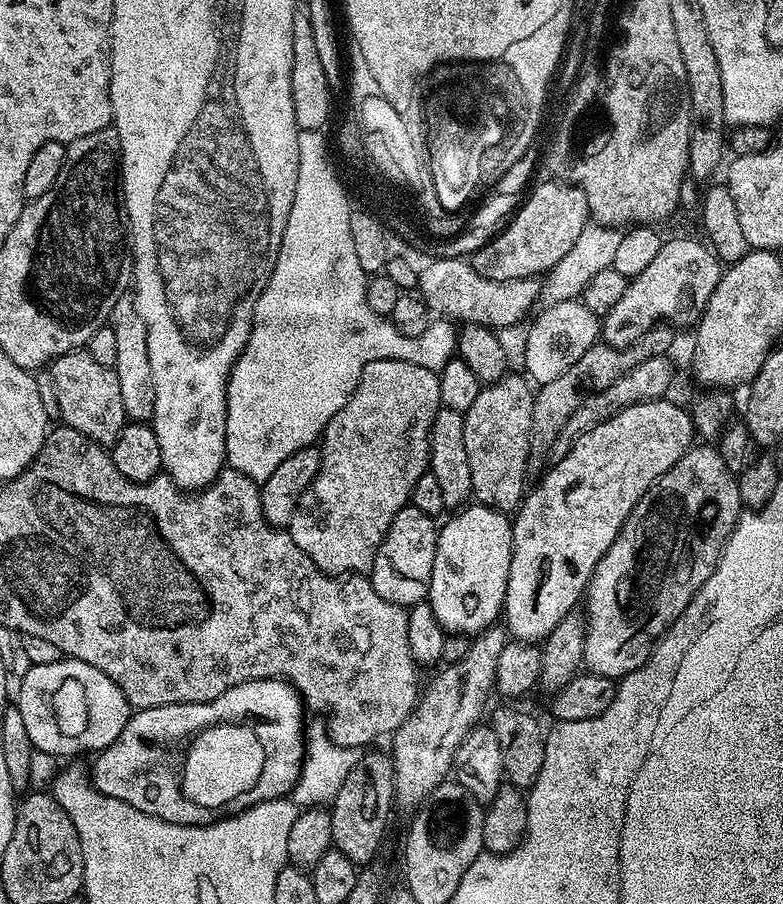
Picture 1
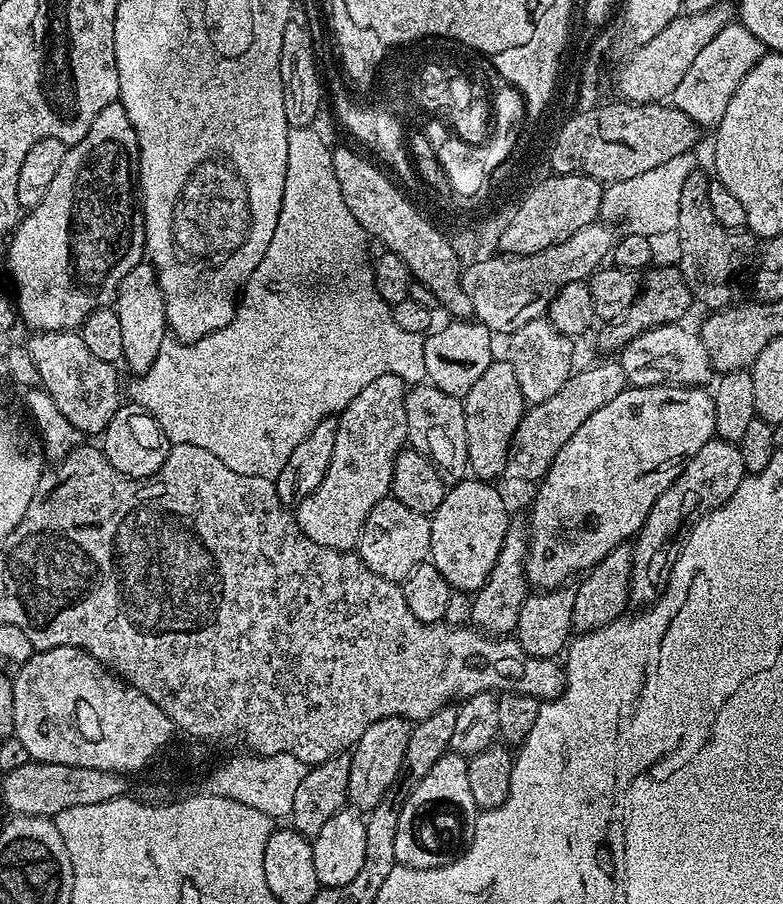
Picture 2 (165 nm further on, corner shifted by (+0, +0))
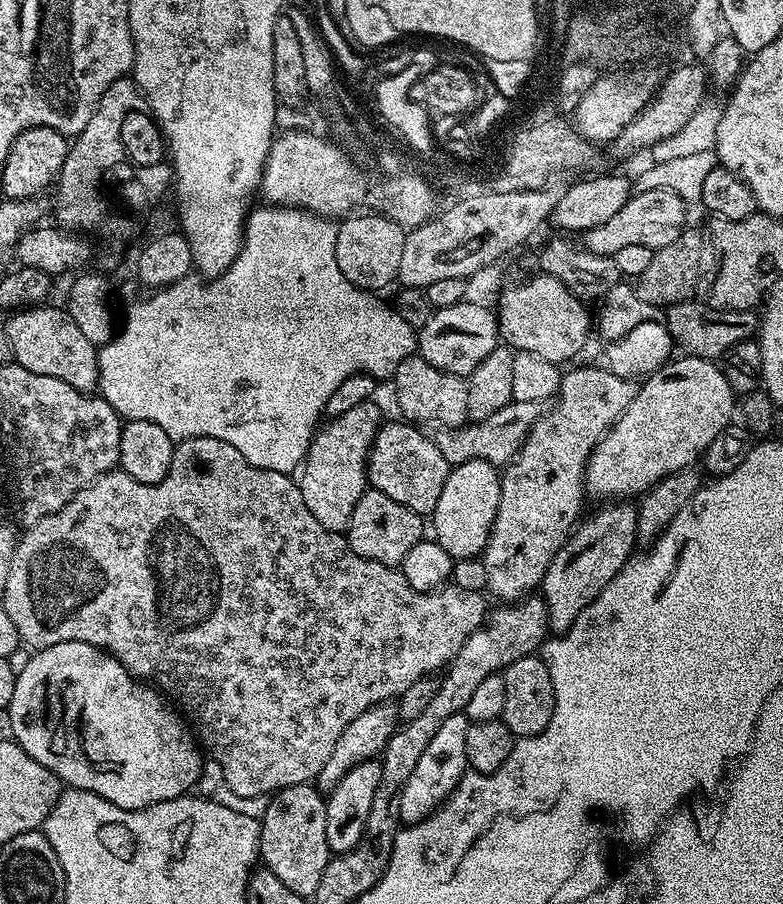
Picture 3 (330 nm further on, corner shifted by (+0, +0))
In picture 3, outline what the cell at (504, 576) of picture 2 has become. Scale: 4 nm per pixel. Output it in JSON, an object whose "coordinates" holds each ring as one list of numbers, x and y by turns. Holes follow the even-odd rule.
{"coordinates":[[607,366,601,368,576,368,573,372,565,371,560,377,560,391,558,399,551,405,552,409,545,411,538,418,538,422,534,422,534,426,529,430,528,437,524,439,524,445,518,450,518,454,513,458,511,464,503,469,500,477,500,485,502,486,502,498,498,502,498,510,494,518,494,526,490,530,490,538,486,542,482,553,482,561,486,568,487,591,497,596,500,602,519,602,535,593,537,589,544,583,544,575,550,566,550,562,554,558,554,554,558,554,558,550,562,550,562,546,568,541,572,535,578,521,581,519,582,511,580,507,586,501,586,489,584,486,584,467,588,465,590,454,594,450,594,446,598,446,598,442,612,429,612,424,626,410,626,406,630,406,630,402,636,396,637,385,631,379,619,377,614,374]]}

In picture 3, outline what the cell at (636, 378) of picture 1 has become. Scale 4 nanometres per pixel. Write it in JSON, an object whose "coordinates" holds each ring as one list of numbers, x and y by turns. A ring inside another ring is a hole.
{"coordinates":[[513,400,511,404,502,406,502,410,494,410,494,414,490,414,486,420,465,422,459,428,441,427,434,439,450,466,471,460,485,460,497,466,507,466,524,445,524,439,541,414,541,405]]}

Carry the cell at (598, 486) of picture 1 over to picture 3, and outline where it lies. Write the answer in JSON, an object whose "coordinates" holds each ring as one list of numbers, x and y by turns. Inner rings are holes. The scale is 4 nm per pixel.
{"coordinates":[[687,354,669,359,637,387,636,396,626,410,612,424,612,429,594,446,584,467,584,486,589,497,601,496,601,501,616,502,621,498,639,498,662,478,683,468,691,468,722,434,726,425,733,423,732,411,737,411,738,396,719,363]]}

